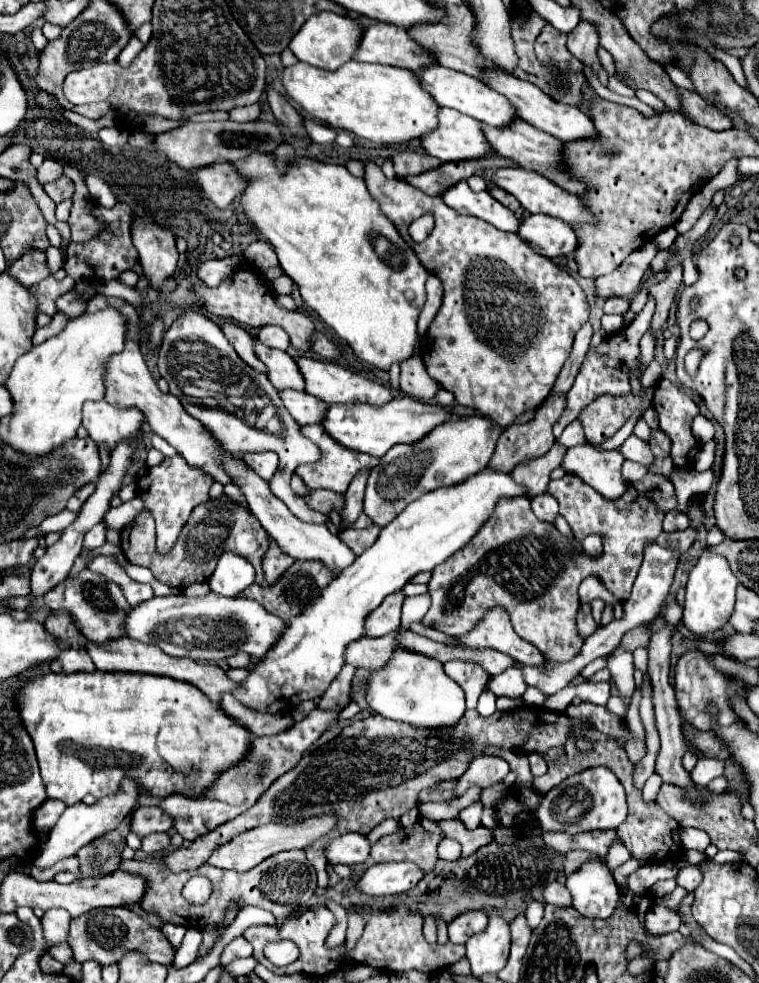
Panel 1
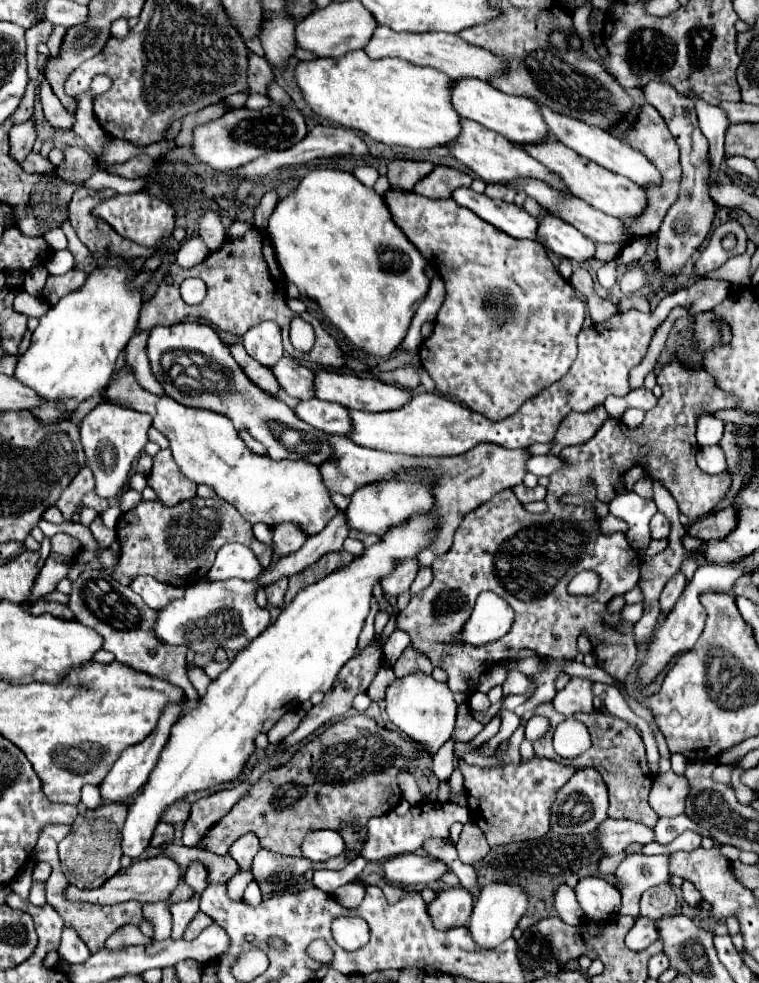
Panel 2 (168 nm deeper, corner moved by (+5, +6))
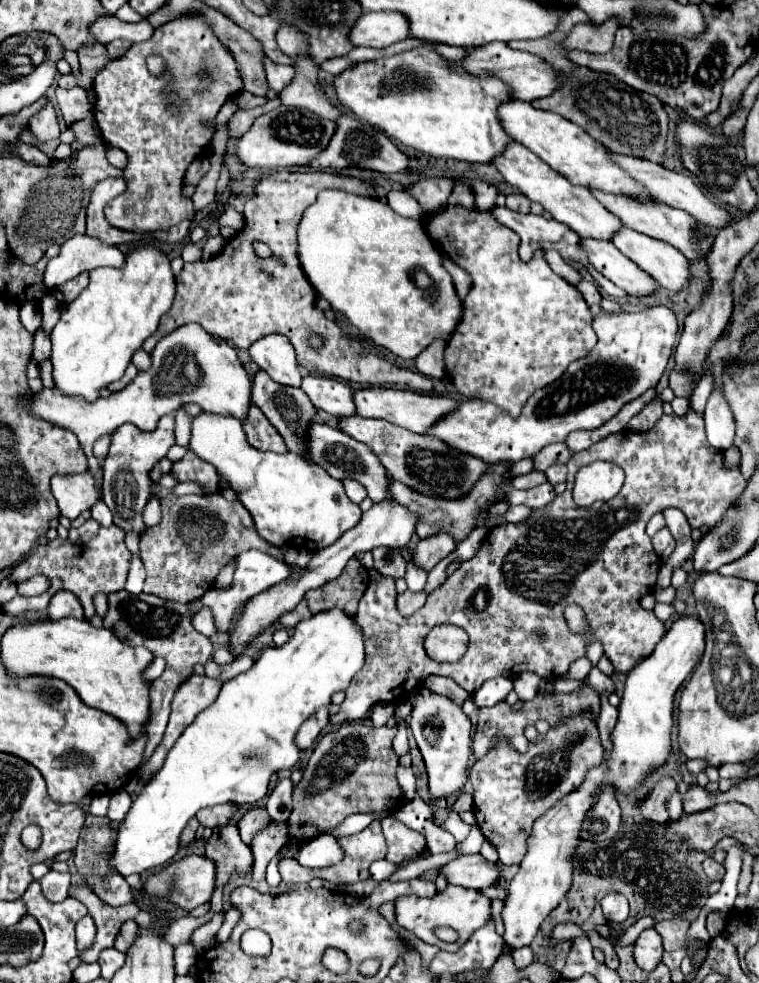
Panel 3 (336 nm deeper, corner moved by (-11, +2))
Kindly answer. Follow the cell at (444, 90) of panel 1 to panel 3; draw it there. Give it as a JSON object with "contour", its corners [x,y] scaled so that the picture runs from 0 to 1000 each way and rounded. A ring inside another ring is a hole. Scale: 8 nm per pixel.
{"contour":[[[677,101],[659,105],[653,117],[656,117],[661,131],[677,143],[696,150],[714,164],[719,164],[730,174],[748,180],[754,186],[775,190],[775,192],[785,190],[798,196],[827,196],[827,198],[856,200],[851,194],[846,194],[846,190],[833,180],[827,180],[817,170],[812,170],[812,166],[806,166],[801,162],[798,150],[793,145],[788,145],[785,141],[772,137],[772,133],[764,133],[764,129],[759,129],[748,121],[743,121],[727,113],[704,111],[698,105],[677,103]]]}

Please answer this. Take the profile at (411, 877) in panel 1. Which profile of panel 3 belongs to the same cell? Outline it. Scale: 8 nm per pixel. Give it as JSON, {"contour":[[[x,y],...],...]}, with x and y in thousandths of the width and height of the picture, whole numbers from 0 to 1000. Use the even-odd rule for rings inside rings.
{"contour":[[[627,868],[588,878],[585,882],[580,882],[580,890],[585,890],[593,900],[635,904],[659,894],[659,882]]]}

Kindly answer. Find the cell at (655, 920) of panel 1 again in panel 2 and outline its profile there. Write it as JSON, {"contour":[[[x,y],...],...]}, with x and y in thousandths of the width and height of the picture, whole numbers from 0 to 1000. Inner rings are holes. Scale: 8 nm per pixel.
{"contour":[[[846,933],[846,935],[838,935],[835,943],[827,947],[825,963],[833,965],[833,967],[846,967],[856,959],[862,959],[864,955],[867,955],[867,945],[864,945],[862,937]]]}

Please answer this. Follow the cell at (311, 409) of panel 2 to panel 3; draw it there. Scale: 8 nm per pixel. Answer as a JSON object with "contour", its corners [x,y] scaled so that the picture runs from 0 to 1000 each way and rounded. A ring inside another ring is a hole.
{"contour":[[[474,422],[448,424],[445,436],[466,445],[469,449],[480,451],[490,461],[503,469],[509,479],[527,487],[530,491],[538,491],[538,495],[559,502],[559,504],[574,504],[574,506],[606,506],[622,491],[627,491],[630,483],[638,481],[643,475],[640,471],[632,471],[632,467],[619,467],[622,463],[611,463],[606,459],[596,459],[585,455],[577,447],[564,447],[556,443],[548,443],[538,436],[522,434],[506,426],[482,426]]]}

